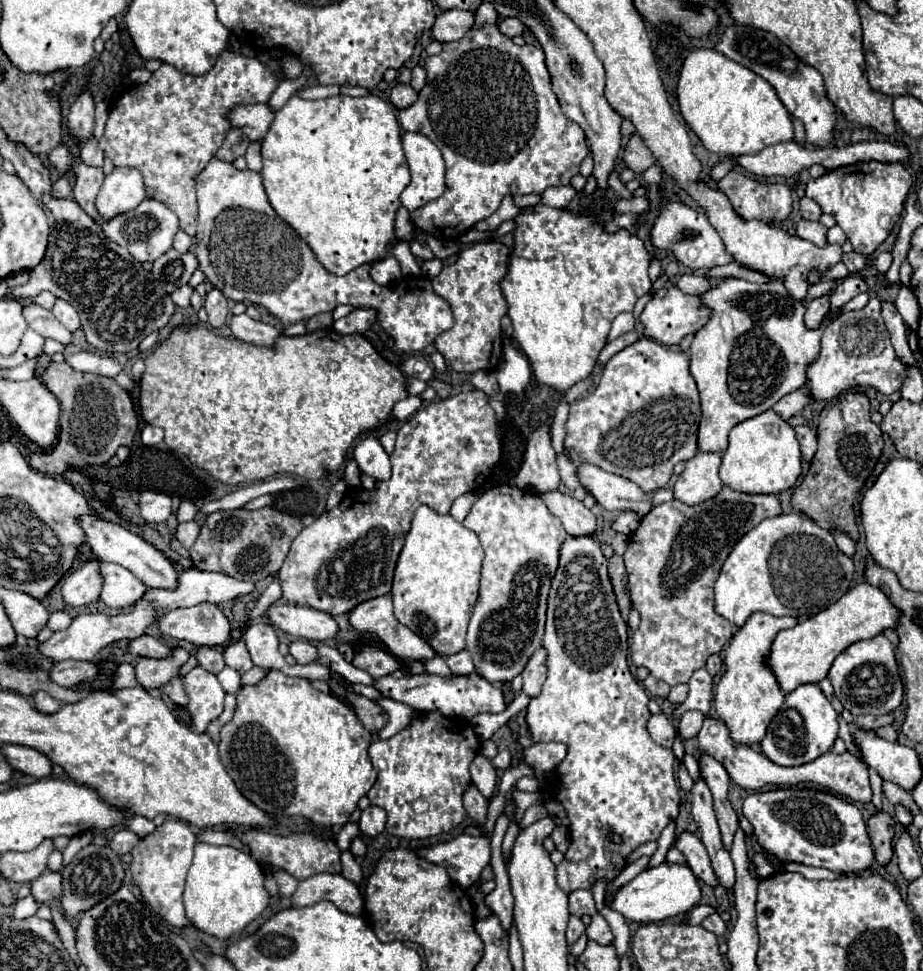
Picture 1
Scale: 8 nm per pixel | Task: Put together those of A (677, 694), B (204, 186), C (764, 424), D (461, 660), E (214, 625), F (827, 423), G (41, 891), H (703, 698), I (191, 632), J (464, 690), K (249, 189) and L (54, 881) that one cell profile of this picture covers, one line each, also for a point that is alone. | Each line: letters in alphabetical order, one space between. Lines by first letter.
A
B K
C
D
E I
F
G L
H
J

